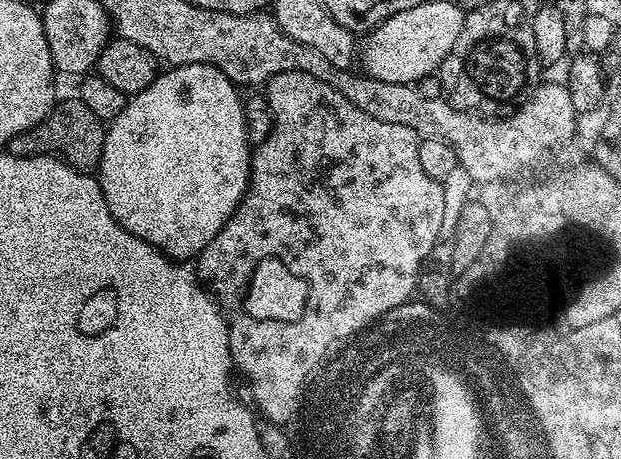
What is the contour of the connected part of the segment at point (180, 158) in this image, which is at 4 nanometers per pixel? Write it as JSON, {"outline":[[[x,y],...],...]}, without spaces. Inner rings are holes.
{"outline":[[[177,65],[160,72],[145,91],[134,94],[121,115],[106,126],[105,147],[97,166],[105,203],[125,231],[145,239],[173,261],[187,263],[198,258],[247,194],[253,145],[248,140],[244,98],[239,93],[217,67]]]}

